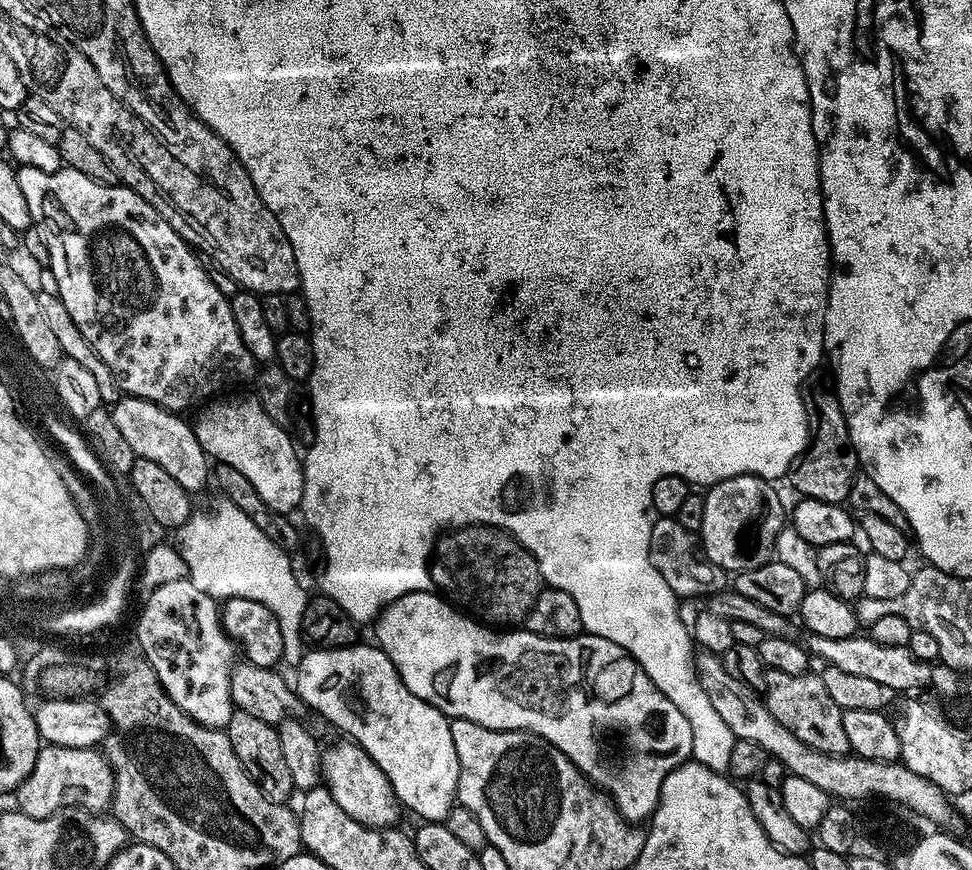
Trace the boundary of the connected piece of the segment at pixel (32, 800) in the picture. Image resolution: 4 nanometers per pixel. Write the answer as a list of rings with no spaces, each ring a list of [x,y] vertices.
[[[44,744],[34,762],[34,770],[30,770],[28,777],[20,783],[14,793],[14,799],[20,803],[17,804],[19,811],[25,812],[30,818],[39,820],[70,808],[82,808],[86,812],[103,813],[112,803],[115,777],[115,771],[108,765],[108,758],[103,751],[96,748],[67,748],[66,746]]]

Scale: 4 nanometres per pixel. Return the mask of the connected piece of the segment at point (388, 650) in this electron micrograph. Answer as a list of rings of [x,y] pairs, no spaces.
[[[435,591],[406,594],[385,606],[374,621],[375,643],[388,655],[390,662],[394,662],[406,690],[410,690],[410,694],[418,694],[418,698],[422,698],[427,704],[433,704],[443,716],[452,720],[478,722],[478,726],[486,726],[490,730],[522,730],[540,736],[558,750],[562,750],[566,754],[566,758],[570,758],[574,762],[574,766],[578,766],[581,774],[588,777],[597,789],[607,793],[625,820],[629,822],[647,821],[656,811],[656,803],[660,801],[660,791],[666,776],[691,757],[692,731],[690,722],[686,722],[686,718],[682,718],[682,710],[678,710],[678,706],[674,706],[674,702],[670,702],[670,698],[663,696],[656,683],[645,674],[637,660],[622,646],[601,636],[581,634],[569,636],[567,640],[555,640],[527,630],[521,630],[521,632],[516,632],[520,630],[497,630],[495,627],[481,622],[467,611],[453,606],[443,595],[440,595],[441,597],[436,595]]]

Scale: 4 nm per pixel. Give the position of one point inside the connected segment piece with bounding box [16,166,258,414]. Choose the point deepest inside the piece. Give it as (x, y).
(139, 293)

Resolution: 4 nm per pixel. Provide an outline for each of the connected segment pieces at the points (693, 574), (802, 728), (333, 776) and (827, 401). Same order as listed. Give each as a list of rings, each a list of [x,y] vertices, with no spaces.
[[[660,516],[652,525],[650,558],[658,574],[666,578],[666,586],[674,590],[677,598],[685,598],[684,596],[707,598],[716,592],[725,591],[727,584],[724,583],[727,580],[729,583],[730,580],[729,573],[725,572],[722,566],[710,562],[710,558],[704,553],[704,545],[700,543],[699,535],[686,530],[686,526],[682,526],[670,516]]]
[[[766,671],[766,690],[762,694],[764,705],[806,746],[819,752],[828,752],[832,756],[843,756],[849,751],[846,742],[846,730],[842,727],[842,709],[826,691],[826,685],[819,674],[782,674]]]
[[[344,738],[341,744],[336,744],[333,748],[325,747],[322,752],[322,780],[330,790],[330,794],[338,806],[342,806],[342,810],[346,810],[346,814],[350,814],[350,818],[354,818],[358,822],[362,822],[367,828],[390,828],[397,823],[400,812],[402,813],[402,805],[399,798],[394,794],[394,790],[390,786],[390,782],[386,778],[386,774],[382,774],[379,766],[372,761],[370,754],[366,754],[366,750],[362,750],[359,744]]]
[[[827,379],[815,380],[806,388],[808,445],[792,464],[790,481],[792,480],[793,486],[800,491],[801,497],[831,504],[844,504],[850,494],[850,486],[858,475],[856,450],[850,438],[848,419],[844,416],[835,387]]]

